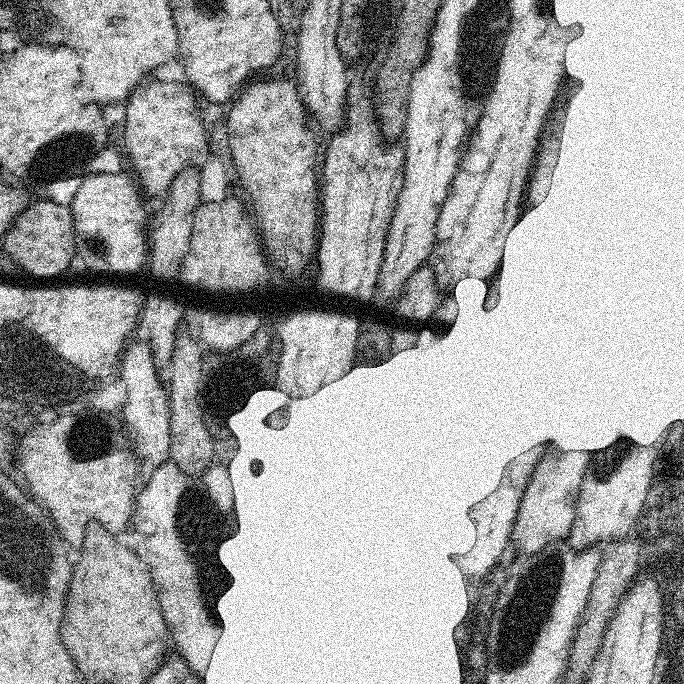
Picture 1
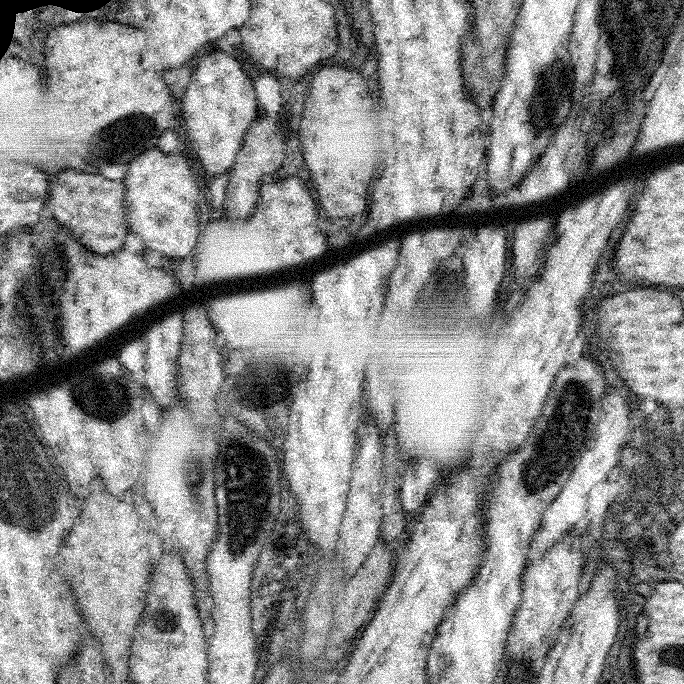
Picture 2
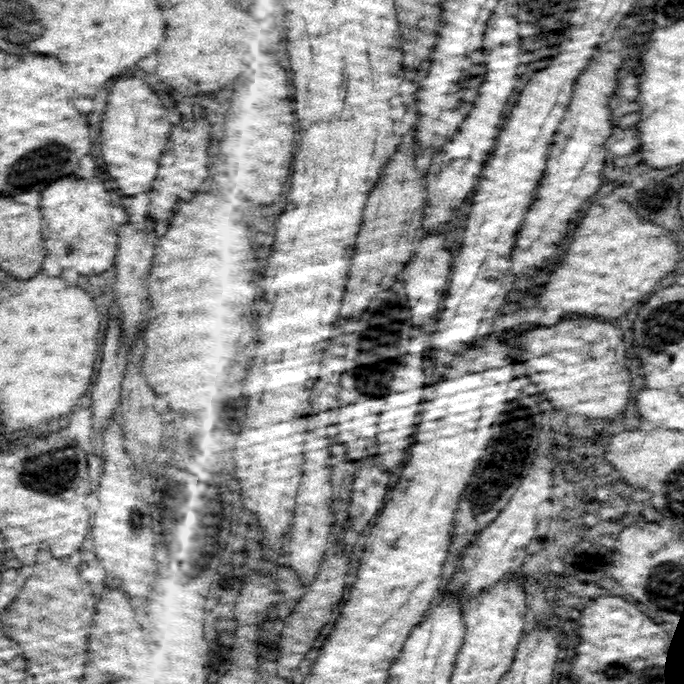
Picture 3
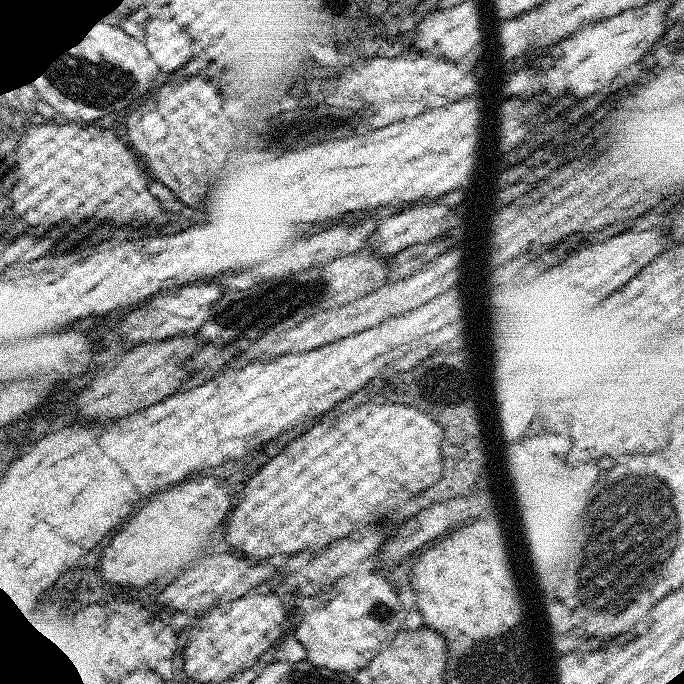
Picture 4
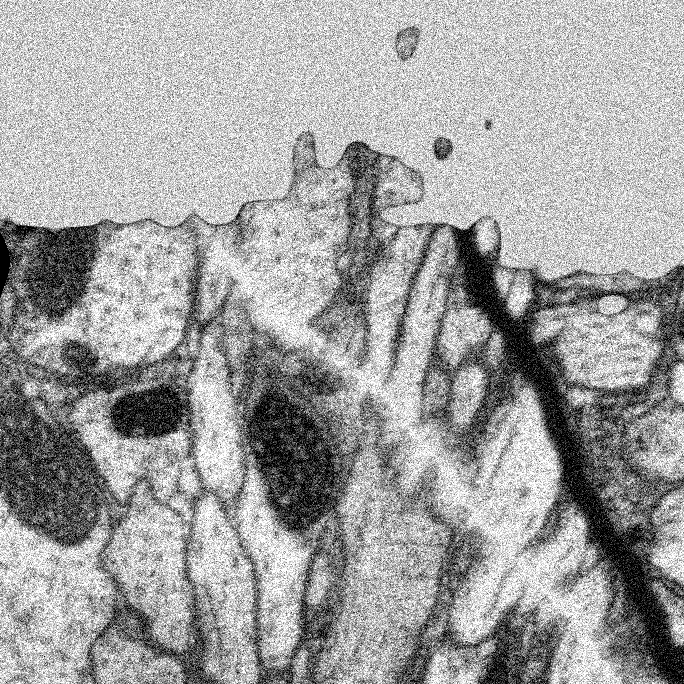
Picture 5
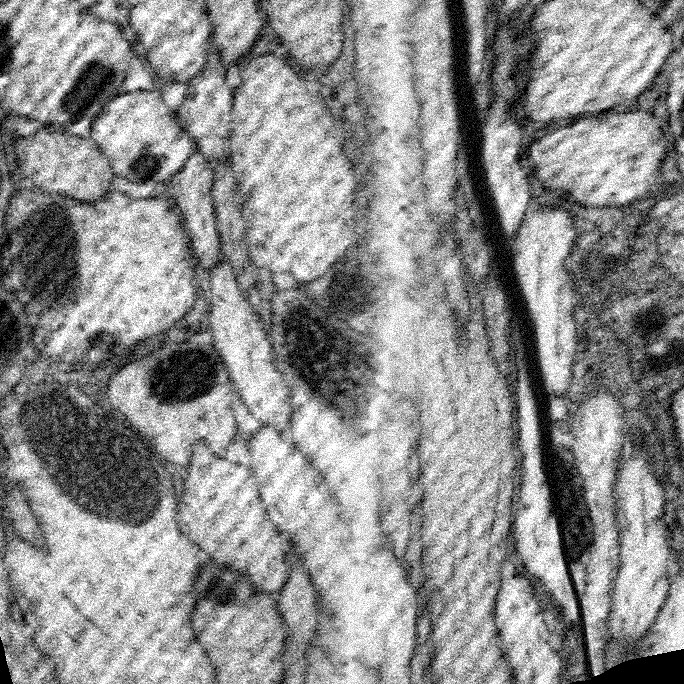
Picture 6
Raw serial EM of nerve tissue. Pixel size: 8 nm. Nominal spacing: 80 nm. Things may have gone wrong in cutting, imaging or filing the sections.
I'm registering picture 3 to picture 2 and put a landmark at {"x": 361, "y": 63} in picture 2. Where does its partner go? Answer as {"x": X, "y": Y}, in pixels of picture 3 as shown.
{"x": 275, "y": 60}

